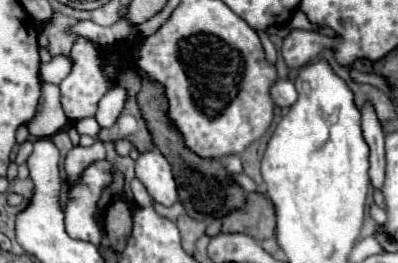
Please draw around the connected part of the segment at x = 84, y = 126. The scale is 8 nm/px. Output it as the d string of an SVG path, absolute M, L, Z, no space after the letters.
M95 118L77 120L77 122L75 122L75 128L77 128L77 132L79 132L81 136L83 136L83 134L89 134L89 136L93 136L93 138L97 138L97 134L99 134L99 130L101 130Z

